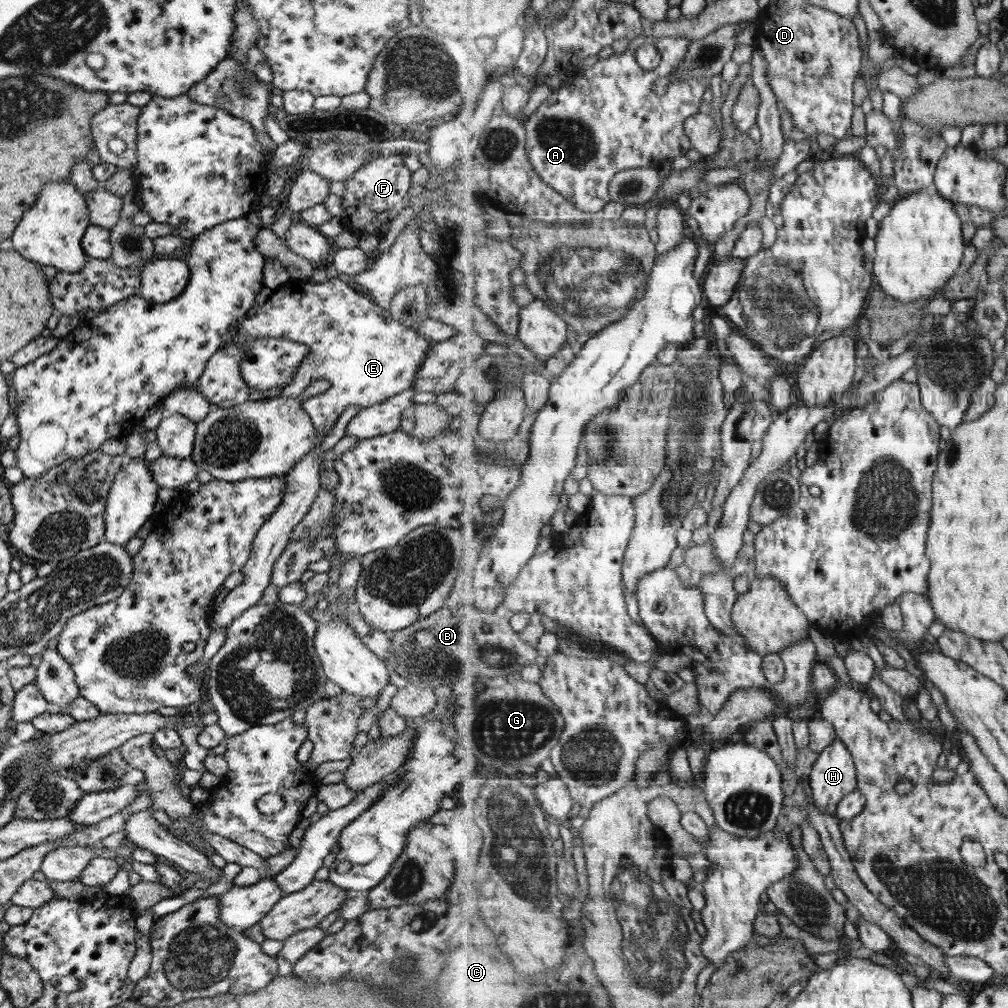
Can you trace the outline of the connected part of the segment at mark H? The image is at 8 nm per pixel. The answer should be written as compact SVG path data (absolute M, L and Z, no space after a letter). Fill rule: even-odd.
M837 736L832 743L813 763L809 779L815 804L836 816L842 798L858 788L858 772L845 742Z

